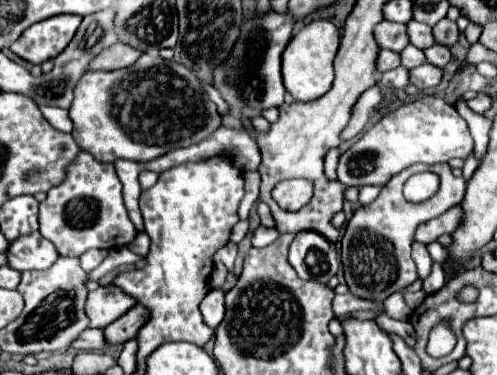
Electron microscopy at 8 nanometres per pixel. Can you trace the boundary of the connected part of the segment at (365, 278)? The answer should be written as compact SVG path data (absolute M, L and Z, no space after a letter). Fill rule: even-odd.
M448 163L444 165L412 165L404 169L402 173L394 175L386 187L380 191L380 195L370 203L360 207L354 217L350 219L346 233L342 237L342 263L344 263L344 277L346 285L350 287L350 293L372 299L372 301L384 301L392 293L406 289L410 283L418 279L416 275L416 263L412 261L412 243L414 243L414 231L420 223L426 223L444 211L448 211L454 205L460 205L466 191L466 179L460 175L456 177ZM422 171L434 171L440 175L440 189L434 197L430 197L424 203L408 203L402 195L404 181Z

